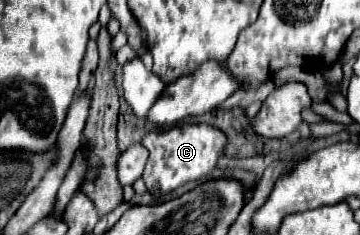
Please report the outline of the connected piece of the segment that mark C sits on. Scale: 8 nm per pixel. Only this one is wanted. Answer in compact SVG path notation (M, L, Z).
M185 123L185 125L175 125L171 129L165 129L165 131L151 131L143 137L141 143L149 149L149 161L145 165L143 181L149 193L159 197L177 189L179 185L185 185L189 181L199 181L201 177L209 175L215 169L217 159L225 149L227 137L211 125Z

